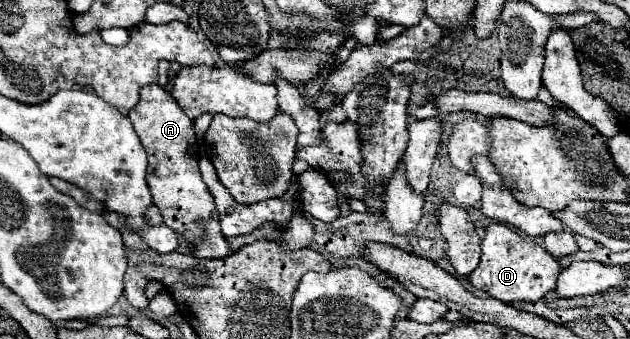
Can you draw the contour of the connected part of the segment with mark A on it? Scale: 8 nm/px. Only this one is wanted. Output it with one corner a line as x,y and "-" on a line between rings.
160,85
142,87
140,101
130,109
128,119
132,121
134,131
148,153
146,183
154,205
162,211
164,223
176,233
190,239
192,255
208,259
228,257
230,247
220,231
220,223
218,219
210,219
210,213
214,211
214,197
204,185
198,169
198,145
192,119

